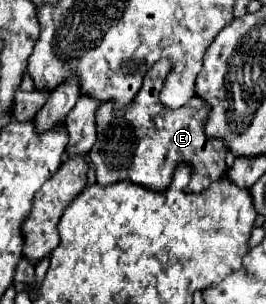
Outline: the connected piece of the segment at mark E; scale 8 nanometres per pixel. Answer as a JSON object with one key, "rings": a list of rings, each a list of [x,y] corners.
{"rings":[[[169,60],[155,64],[145,74],[139,94],[123,110],[111,110],[111,104],[107,102],[97,108],[97,140],[89,152],[89,160],[95,166],[97,184],[105,186],[131,180],[149,190],[163,190],[171,184],[171,176],[177,164],[189,164],[193,172],[187,188],[189,192],[201,192],[225,174],[227,148],[223,140],[213,140],[203,134],[209,106],[197,96],[177,110],[167,110],[159,102],[159,92],[169,70]]]}

